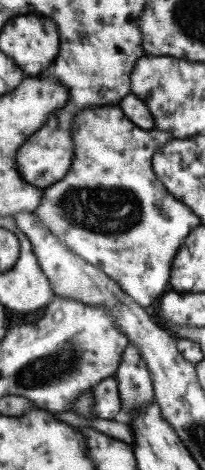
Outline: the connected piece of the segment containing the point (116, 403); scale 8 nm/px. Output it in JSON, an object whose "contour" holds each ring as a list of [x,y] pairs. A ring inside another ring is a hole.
{"contour":[[[108,377],[93,387],[94,410],[99,419],[120,419],[122,415],[122,397],[119,381],[116,377]]]}

